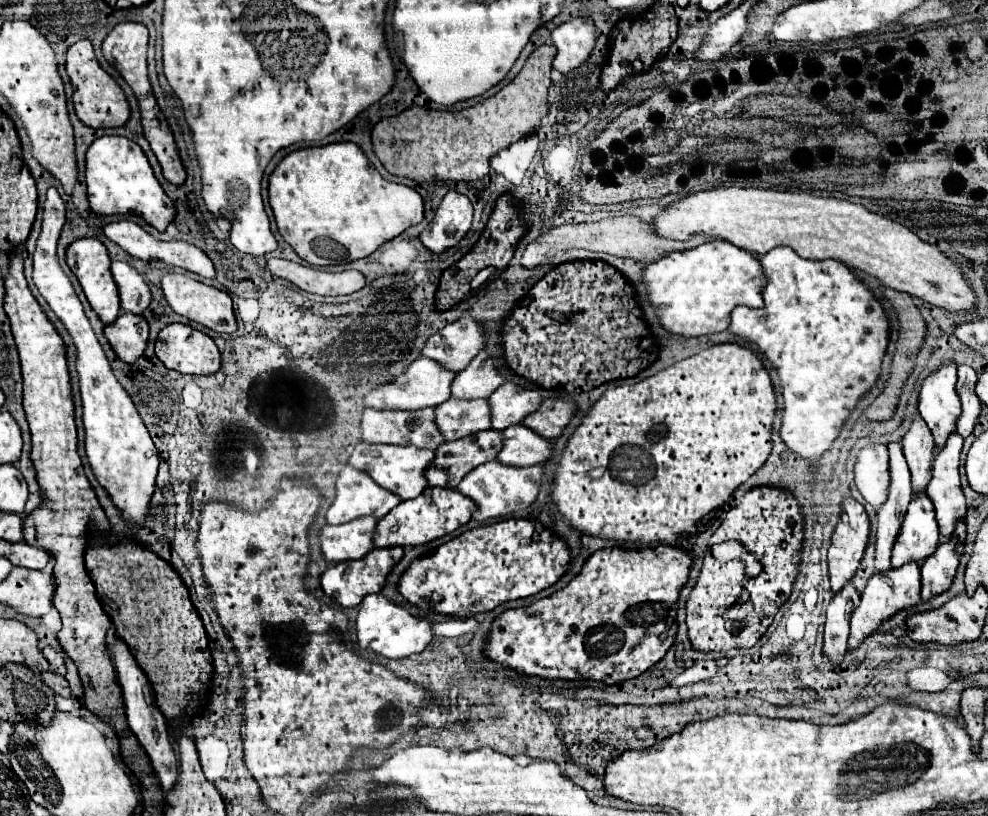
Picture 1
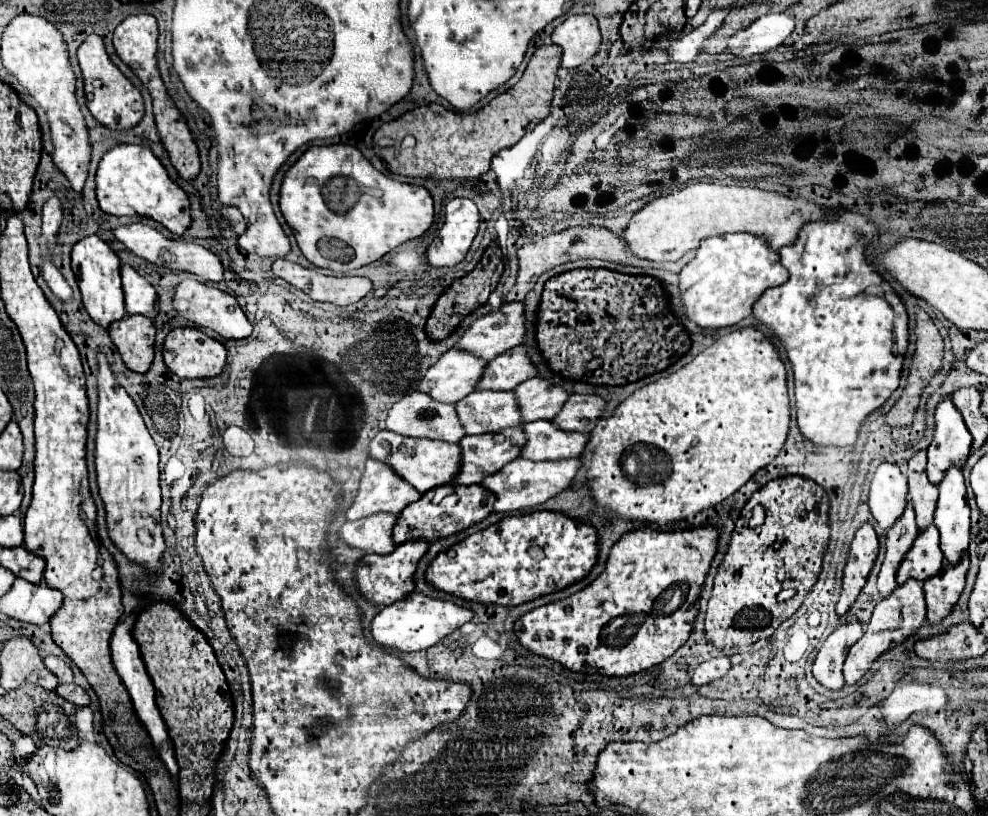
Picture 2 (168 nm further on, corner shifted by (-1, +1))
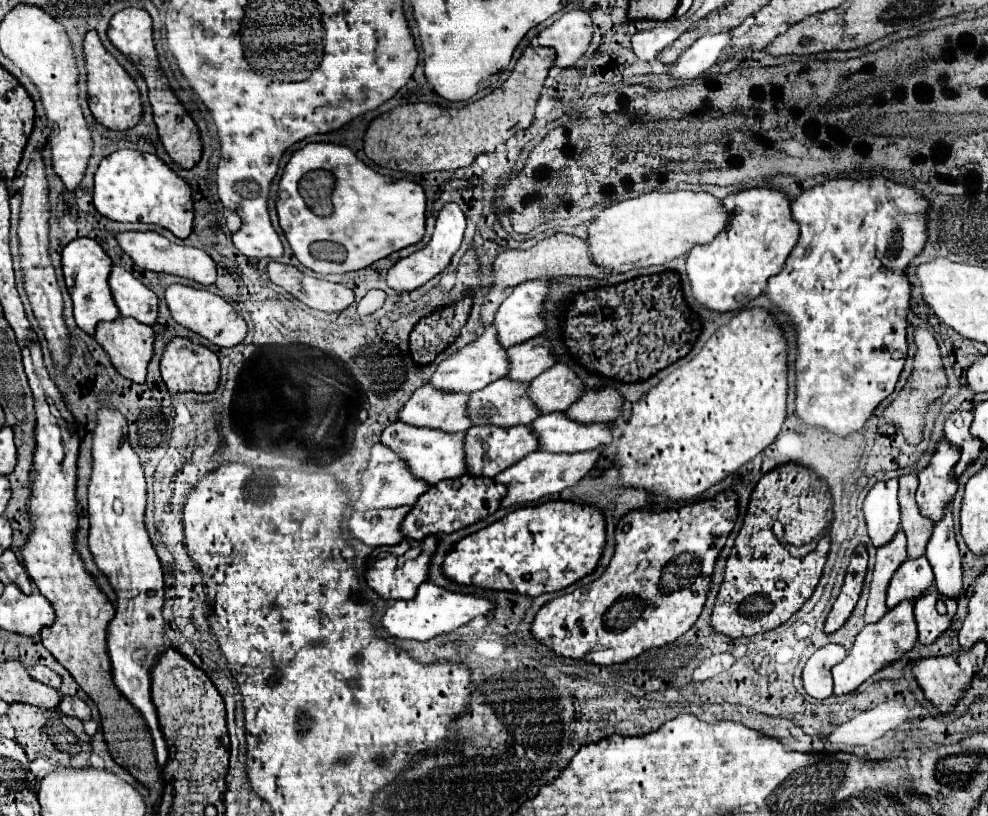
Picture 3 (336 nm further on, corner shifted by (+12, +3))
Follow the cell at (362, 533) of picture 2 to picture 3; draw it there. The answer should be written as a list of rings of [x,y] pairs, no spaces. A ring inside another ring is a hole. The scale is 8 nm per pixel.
[[[396,507],[396,509],[372,509],[364,513],[352,513],[348,519],[348,531],[354,539],[362,541],[370,547],[384,547],[396,545],[402,541],[400,523],[410,507]]]

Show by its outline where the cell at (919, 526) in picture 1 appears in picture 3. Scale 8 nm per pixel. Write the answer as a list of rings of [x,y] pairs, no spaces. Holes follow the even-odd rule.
[[[924,555],[916,559],[906,559],[896,569],[890,581],[886,605],[892,607],[904,599],[914,601],[916,597],[920,597],[920,593],[924,593],[924,589],[930,589],[932,583],[934,583],[934,573]]]

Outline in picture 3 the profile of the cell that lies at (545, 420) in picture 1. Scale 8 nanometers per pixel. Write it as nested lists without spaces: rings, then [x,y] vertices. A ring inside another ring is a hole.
[[[612,387],[586,391],[576,403],[572,403],[564,415],[578,423],[608,423],[616,419],[622,405],[622,397]]]

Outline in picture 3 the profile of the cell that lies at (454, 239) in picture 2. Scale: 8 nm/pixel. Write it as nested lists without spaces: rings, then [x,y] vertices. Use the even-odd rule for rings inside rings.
[[[446,203],[438,217],[436,217],[436,227],[434,227],[434,233],[432,233],[432,239],[430,243],[420,249],[420,251],[414,251],[412,255],[408,255],[406,259],[400,259],[386,275],[386,281],[392,289],[396,291],[412,291],[420,285],[424,285],[426,281],[430,281],[434,275],[442,273],[448,265],[450,265],[450,259],[452,255],[458,251],[460,243],[462,243],[462,237],[464,237],[464,229],[466,229],[466,215],[462,213],[462,209],[456,205],[456,203]]]

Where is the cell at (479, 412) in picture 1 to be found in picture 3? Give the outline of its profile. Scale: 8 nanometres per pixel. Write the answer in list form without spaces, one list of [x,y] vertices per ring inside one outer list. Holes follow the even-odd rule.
[[[498,379],[488,387],[470,393],[466,403],[468,419],[472,425],[528,425],[538,415],[532,401],[528,401],[526,385],[528,383]]]

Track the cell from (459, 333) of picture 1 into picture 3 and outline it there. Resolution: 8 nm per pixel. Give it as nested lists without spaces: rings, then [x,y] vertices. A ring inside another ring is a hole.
[[[526,281],[514,287],[512,295],[500,305],[494,327],[498,343],[508,349],[524,343],[546,329],[542,319],[542,301],[546,295],[548,281]]]

